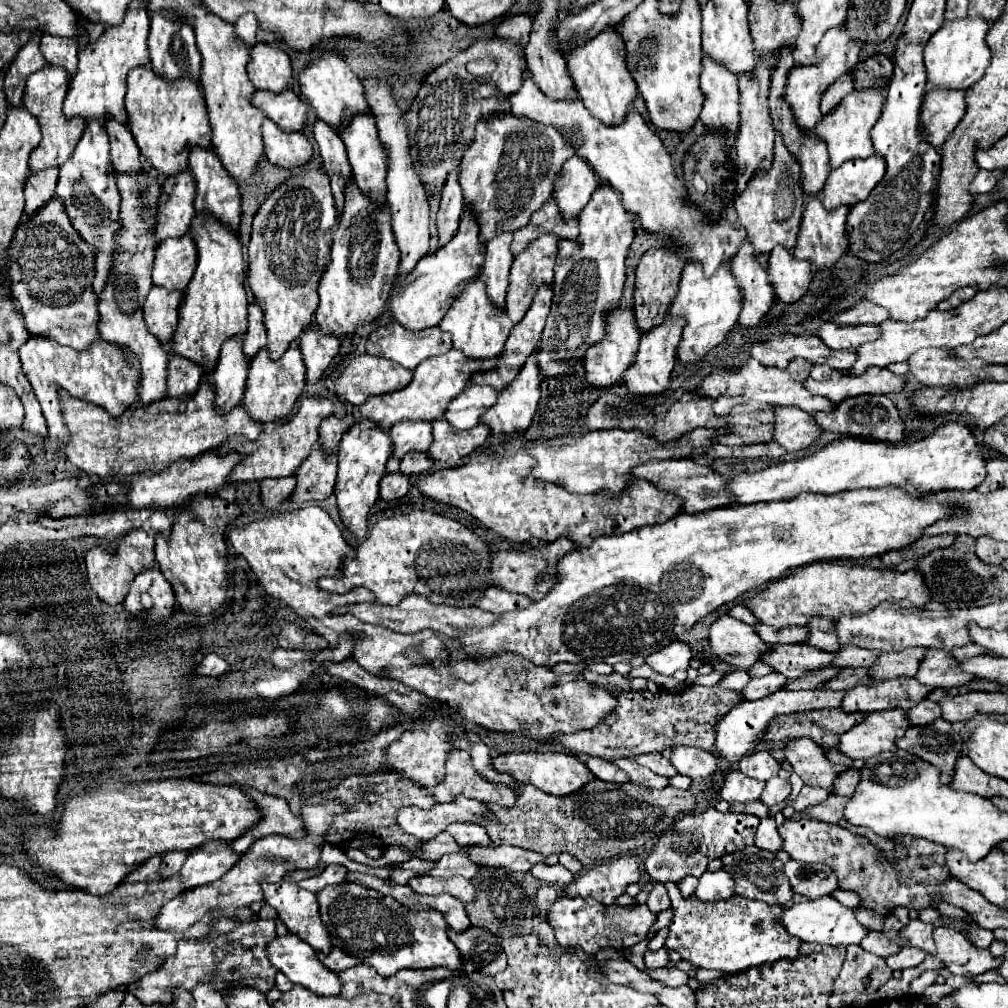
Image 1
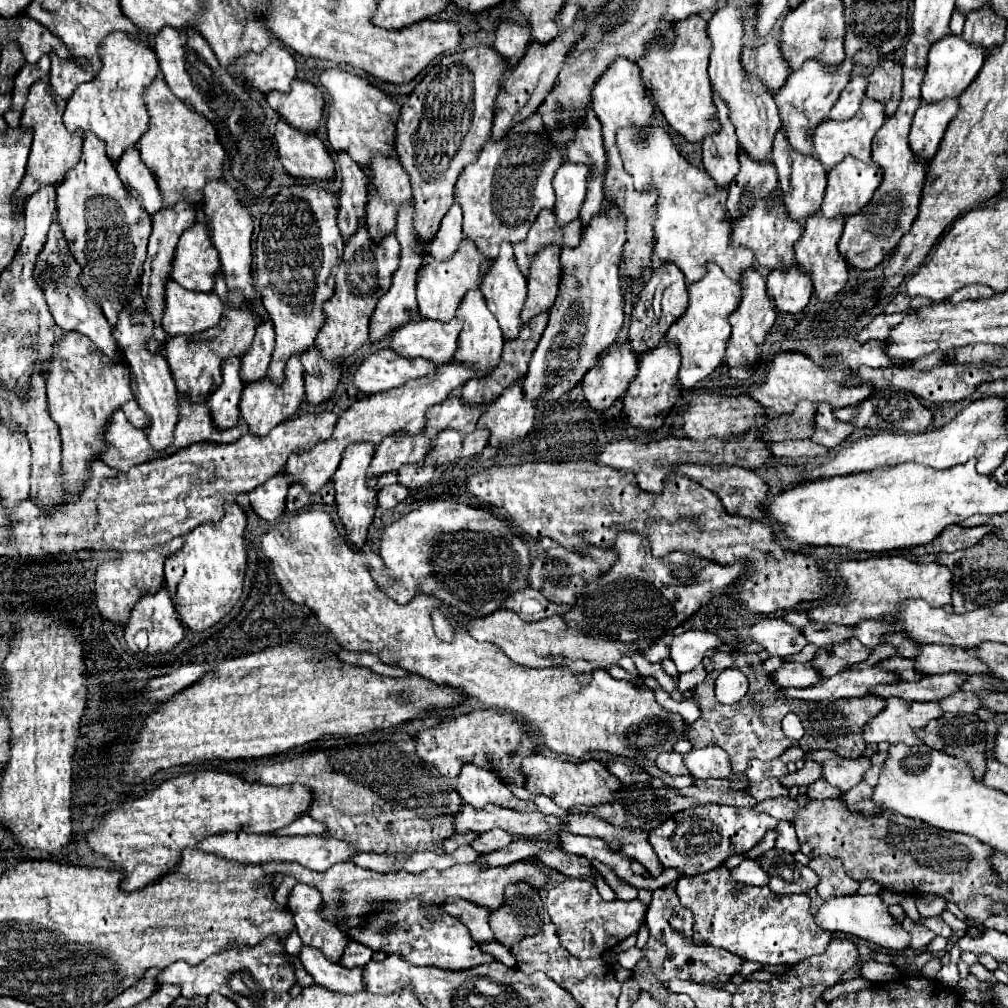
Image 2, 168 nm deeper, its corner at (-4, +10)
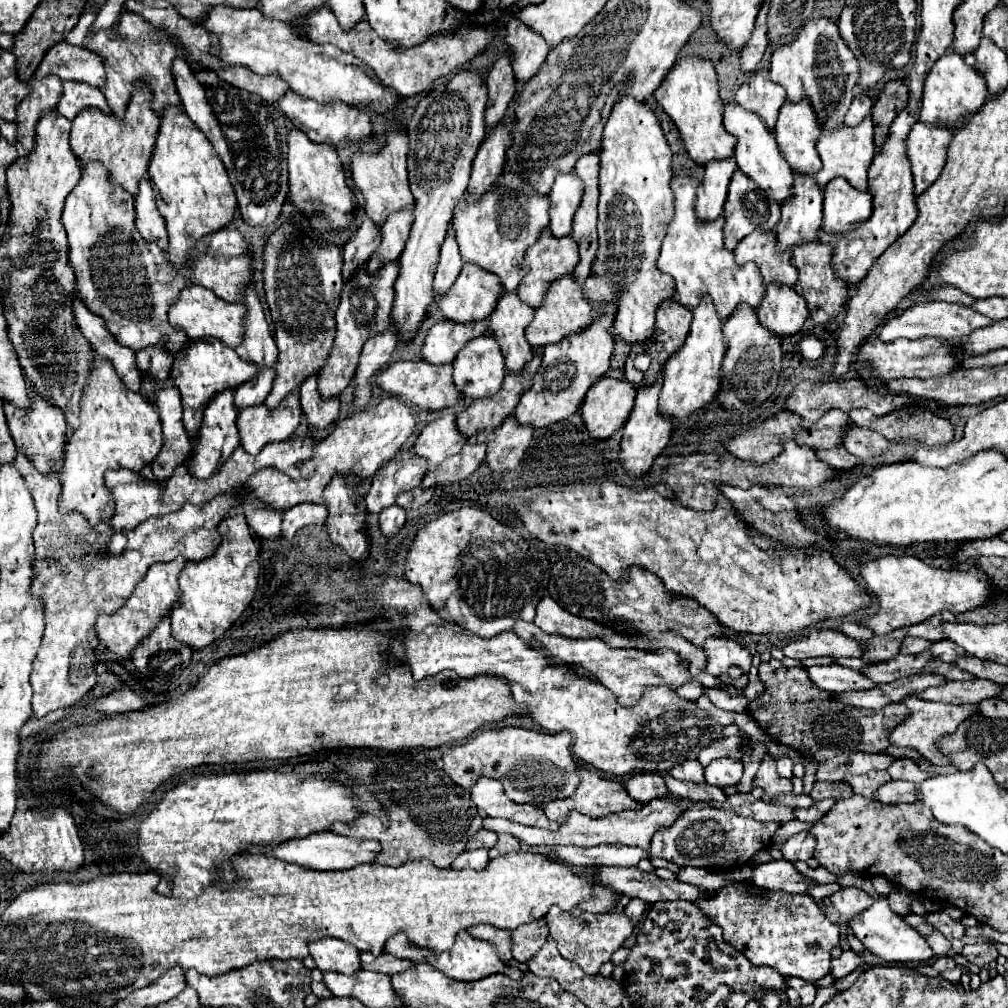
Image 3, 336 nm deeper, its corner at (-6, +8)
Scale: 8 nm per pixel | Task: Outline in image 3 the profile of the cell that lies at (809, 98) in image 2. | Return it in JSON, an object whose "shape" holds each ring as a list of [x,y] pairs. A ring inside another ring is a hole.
{"shape":[[[803,98],[801,102],[785,102],[783,104],[779,118],[777,118],[777,124],[773,128],[773,134],[775,134],[775,140],[777,140],[781,154],[785,156],[785,160],[791,164],[791,168],[795,172],[805,172],[805,174],[819,172],[821,160],[817,154],[815,142],[821,134],[821,122],[817,118],[813,104],[807,104],[807,98]]]}

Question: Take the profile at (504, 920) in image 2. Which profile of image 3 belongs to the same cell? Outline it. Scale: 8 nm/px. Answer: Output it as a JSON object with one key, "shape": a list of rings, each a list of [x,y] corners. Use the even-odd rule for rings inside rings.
{"shape":[[[545,918],[533,920],[529,924],[521,924],[511,930],[511,952],[517,962],[527,962],[547,940],[549,928]]]}

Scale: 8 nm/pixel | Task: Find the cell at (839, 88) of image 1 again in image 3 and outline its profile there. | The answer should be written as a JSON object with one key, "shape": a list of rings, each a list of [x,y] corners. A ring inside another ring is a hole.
{"shape":[[[859,92],[859,94],[853,98],[853,102],[851,102],[849,110],[847,110],[847,116],[845,116],[845,120],[843,120],[845,126],[857,126],[857,124],[871,112],[871,106],[873,106],[871,98],[869,98],[867,94]]]}

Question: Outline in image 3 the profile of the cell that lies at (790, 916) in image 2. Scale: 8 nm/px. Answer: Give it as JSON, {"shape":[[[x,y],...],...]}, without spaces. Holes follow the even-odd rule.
{"shape":[[[731,882],[719,890],[707,892],[703,900],[695,900],[695,906],[701,908],[701,912],[707,914],[707,918],[721,926],[723,940],[731,944],[735,950],[743,952],[747,960],[755,966],[771,966],[777,972],[783,972],[783,976],[797,976],[807,982],[819,980],[829,974],[829,962],[831,962],[831,948],[839,944],[839,926],[829,922],[823,914],[823,910],[817,906],[817,902],[809,894],[789,894],[789,892],[769,892],[763,888],[757,888],[749,882]]]}

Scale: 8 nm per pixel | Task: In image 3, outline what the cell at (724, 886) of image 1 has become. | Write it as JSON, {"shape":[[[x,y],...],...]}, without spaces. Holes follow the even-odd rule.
{"shape":[[[775,860],[767,864],[757,864],[753,868],[753,884],[765,890],[785,890],[791,894],[807,894],[807,888],[815,882],[801,876],[791,862]]]}

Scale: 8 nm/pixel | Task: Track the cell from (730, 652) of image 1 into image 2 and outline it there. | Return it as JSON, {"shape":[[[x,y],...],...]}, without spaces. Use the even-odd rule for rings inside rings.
{"shape":[[[761,618],[749,632],[753,642],[761,644],[771,656],[793,656],[807,644],[803,630],[791,626],[783,618]]]}

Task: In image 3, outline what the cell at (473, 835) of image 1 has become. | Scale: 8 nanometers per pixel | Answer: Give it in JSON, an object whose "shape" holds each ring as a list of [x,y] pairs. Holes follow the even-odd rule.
{"shape":[[[501,834],[497,838],[497,844],[493,848],[489,848],[489,858],[497,858],[499,854],[509,854],[509,852],[519,852],[521,850],[521,842],[515,838],[515,836],[509,836],[509,834]]]}

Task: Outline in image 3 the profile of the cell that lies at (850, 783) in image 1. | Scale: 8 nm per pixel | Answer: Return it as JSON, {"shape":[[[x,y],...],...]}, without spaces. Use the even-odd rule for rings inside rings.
{"shape":[[[895,758],[891,766],[887,768],[891,780],[909,780],[909,782],[923,782],[929,776],[935,776],[933,772],[923,772],[911,758]]]}

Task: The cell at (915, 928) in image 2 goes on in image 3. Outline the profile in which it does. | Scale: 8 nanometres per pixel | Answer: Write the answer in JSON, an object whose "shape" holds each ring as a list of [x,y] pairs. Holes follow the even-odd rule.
{"shape":[[[933,930],[931,934],[925,934],[923,938],[927,940],[927,944],[935,952],[935,956],[947,956],[947,954],[951,954],[951,944],[949,944],[949,940],[941,932]]]}

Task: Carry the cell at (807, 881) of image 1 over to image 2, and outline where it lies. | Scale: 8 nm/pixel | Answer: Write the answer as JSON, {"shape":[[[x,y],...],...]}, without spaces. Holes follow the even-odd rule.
{"shape":[[[821,856],[809,862],[809,868],[815,870],[821,878],[817,884],[817,894],[823,900],[835,898],[835,896],[849,896],[859,890],[859,882],[849,878],[841,866],[841,860],[833,856]]]}

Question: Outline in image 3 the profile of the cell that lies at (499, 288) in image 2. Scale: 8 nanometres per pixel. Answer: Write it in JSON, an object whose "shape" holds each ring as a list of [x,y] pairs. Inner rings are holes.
{"shape":[[[503,292],[495,310],[487,316],[487,324],[501,344],[505,366],[509,372],[519,372],[533,356],[531,344],[527,344],[523,330],[533,320],[533,308],[519,300],[517,292]]]}

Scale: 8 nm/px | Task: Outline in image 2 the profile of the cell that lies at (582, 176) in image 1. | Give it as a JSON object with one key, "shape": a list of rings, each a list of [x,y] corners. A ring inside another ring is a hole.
{"shape":[[[565,162],[559,166],[559,170],[553,178],[553,188],[555,188],[555,196],[557,196],[553,212],[557,216],[559,226],[565,226],[573,220],[577,220],[581,204],[585,202],[587,172],[589,172],[589,168],[585,168],[581,164]]]}

